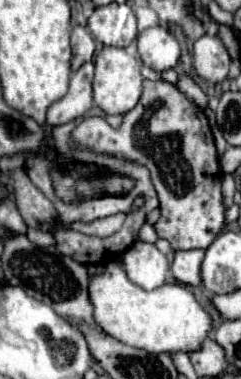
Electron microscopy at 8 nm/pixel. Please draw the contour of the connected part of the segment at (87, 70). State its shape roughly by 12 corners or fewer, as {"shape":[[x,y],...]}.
{"shape":[[93,63],[73,71],[69,91],[47,111],[55,127],[93,105]]}

